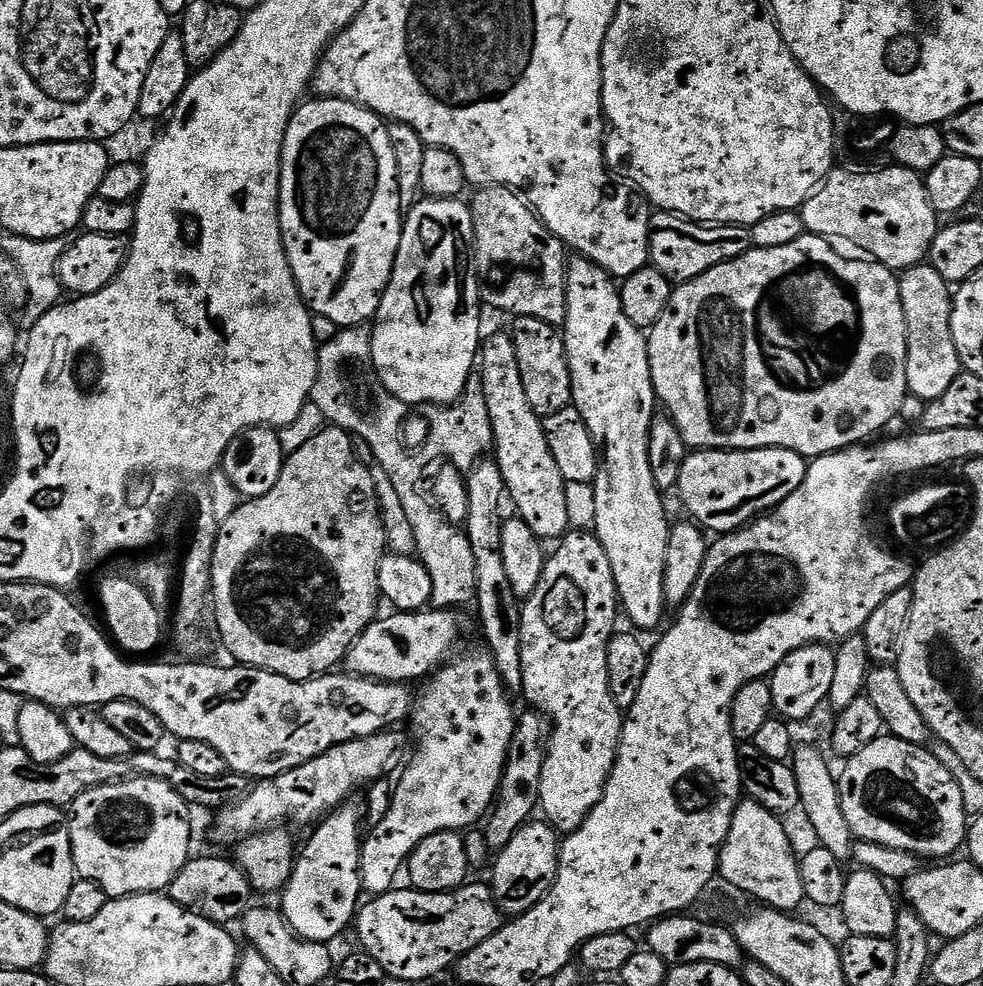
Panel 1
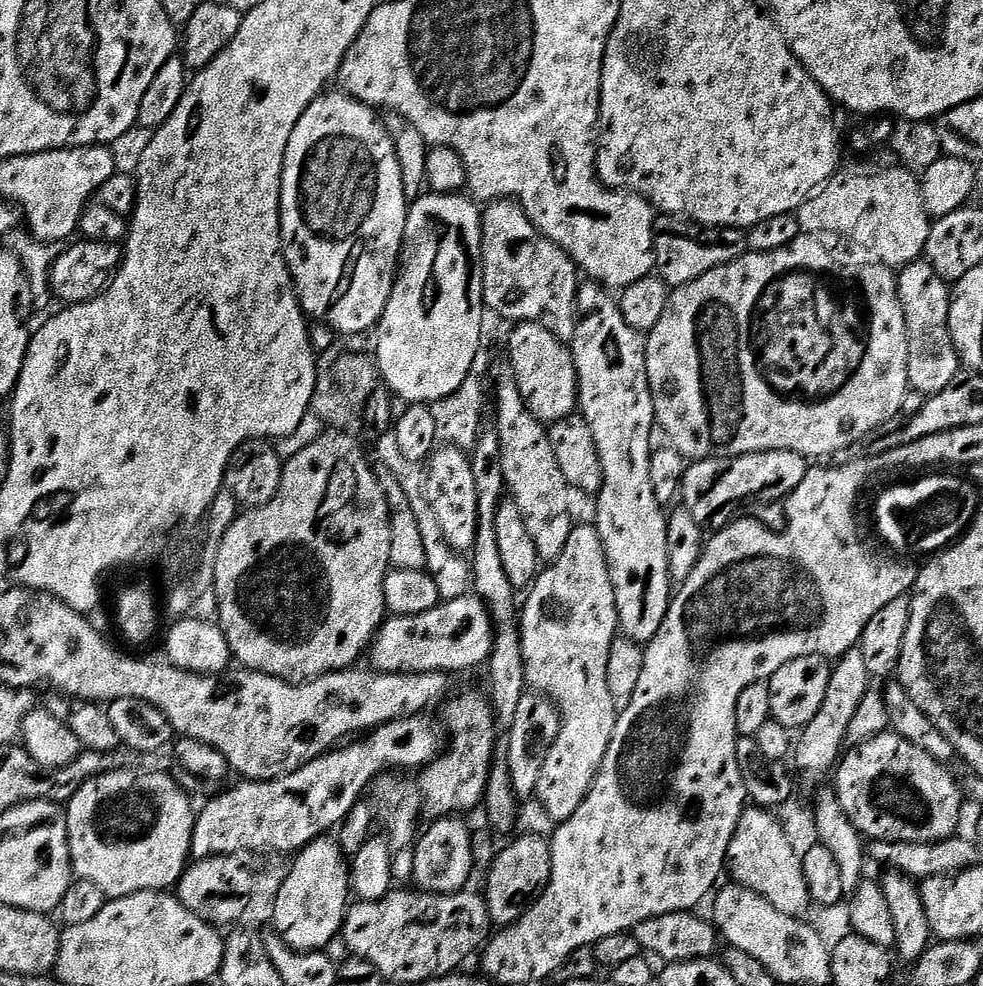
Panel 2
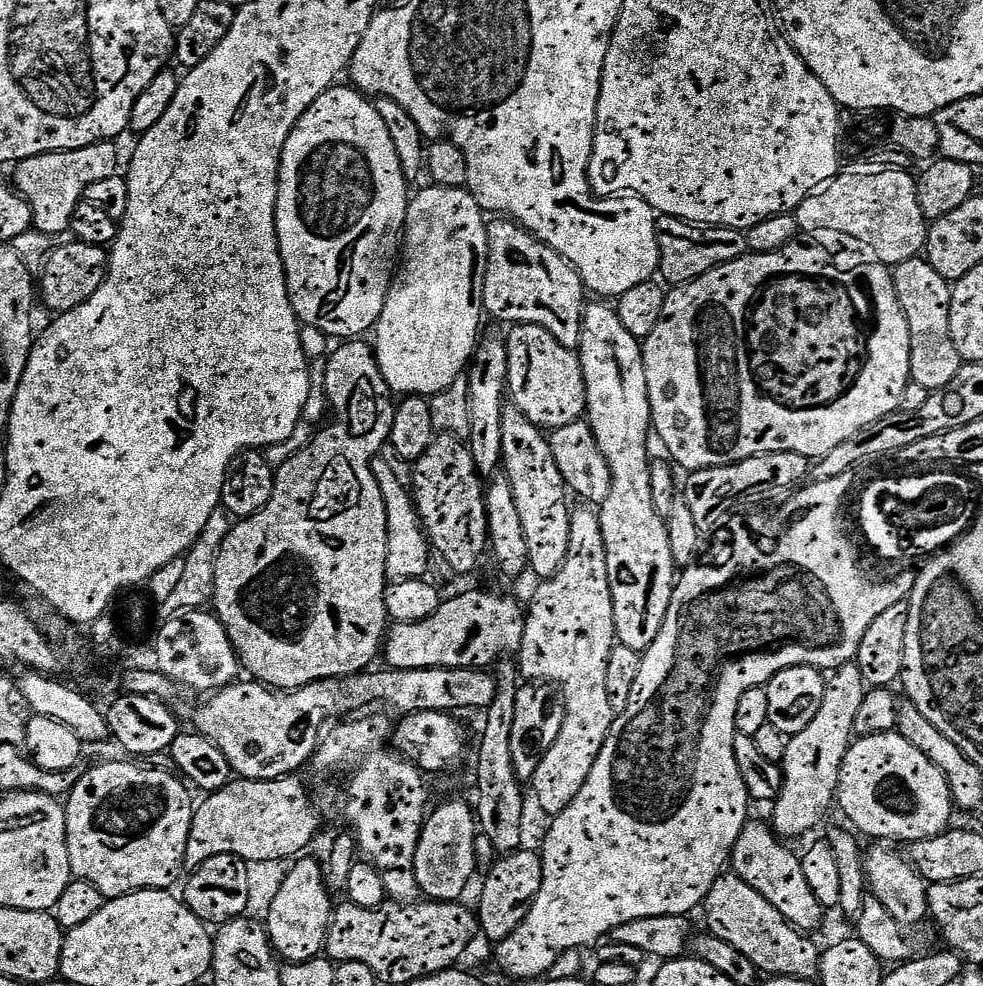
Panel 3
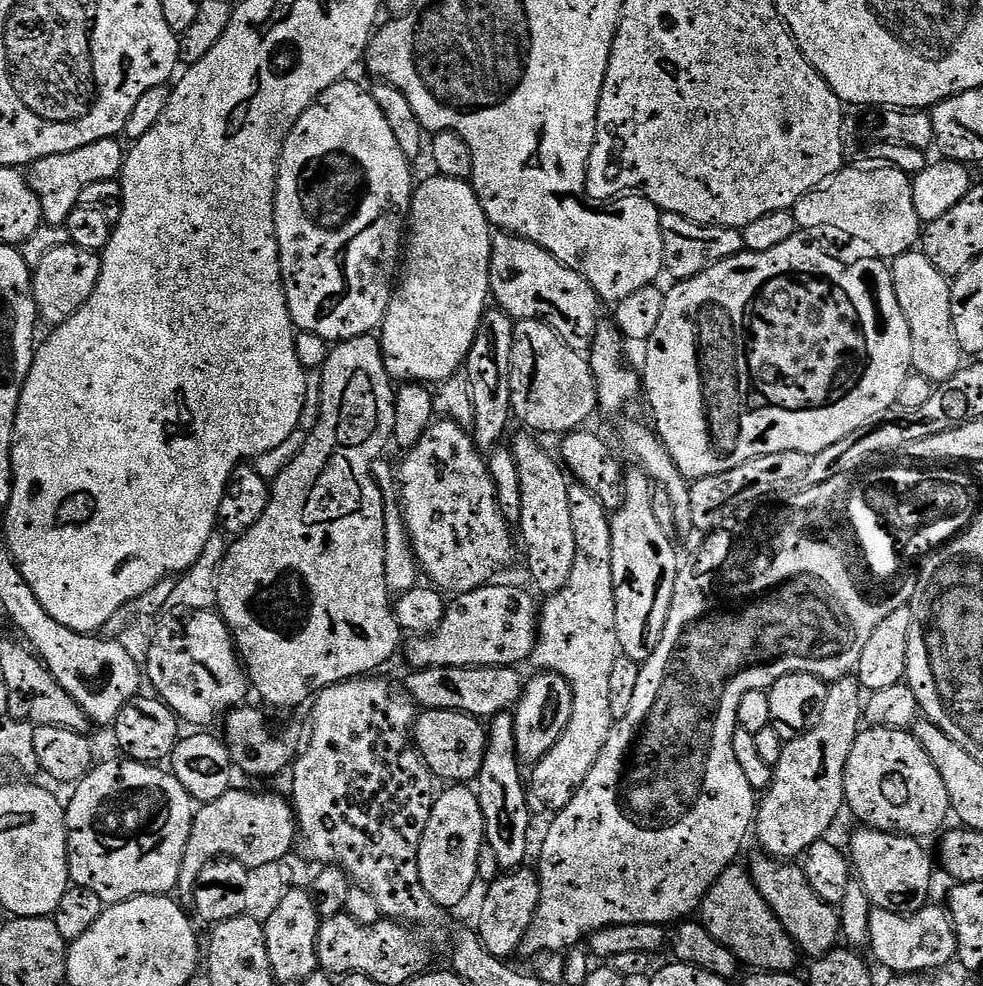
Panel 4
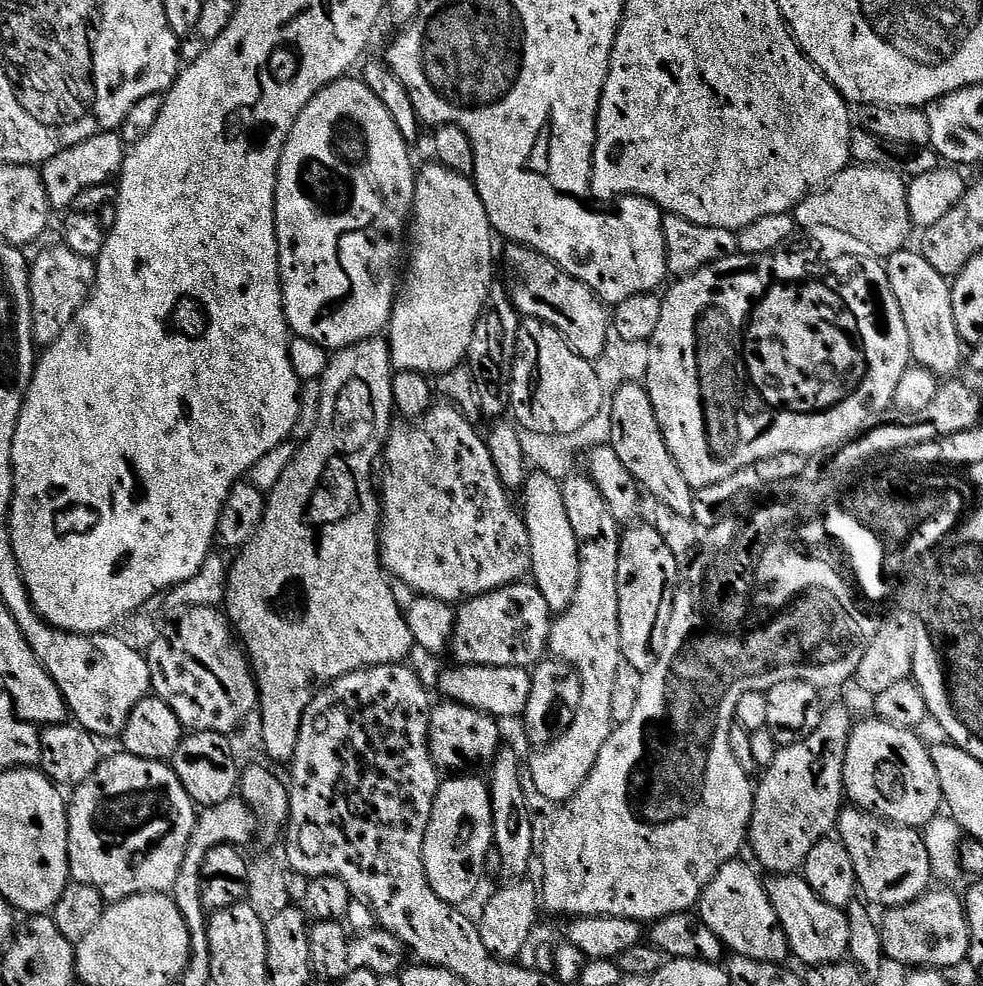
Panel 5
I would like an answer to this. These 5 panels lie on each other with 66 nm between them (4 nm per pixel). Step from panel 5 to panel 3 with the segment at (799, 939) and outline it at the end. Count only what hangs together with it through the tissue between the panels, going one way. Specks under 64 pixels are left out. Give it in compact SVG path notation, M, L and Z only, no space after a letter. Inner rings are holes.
M756 818L749 819L748 823L744 825L742 834L738 836L738 842L732 851L730 868L751 888L758 890L758 894L762 894L766 898L766 902L770 902L770 906L774 906L774 910L778 910L778 914L786 917L789 924L799 928L805 934L812 934L815 933L815 928L823 922L826 910L818 902L818 898L814 898L814 890L810 890L810 882L806 882L806 874L802 874L800 856L797 853L792 853L784 844L787 843L776 835L771 823L764 821L763 824Z

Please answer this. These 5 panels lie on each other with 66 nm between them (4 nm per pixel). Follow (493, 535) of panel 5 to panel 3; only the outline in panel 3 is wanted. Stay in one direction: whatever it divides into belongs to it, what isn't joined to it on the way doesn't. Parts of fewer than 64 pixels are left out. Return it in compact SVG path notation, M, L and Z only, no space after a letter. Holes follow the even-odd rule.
M437 435L429 449L415 462L414 469L416 473L410 484L414 489L415 506L435 555L440 555L456 572L474 571L484 551L489 551L490 539L488 510L484 505L486 488L467 443L453 435Z

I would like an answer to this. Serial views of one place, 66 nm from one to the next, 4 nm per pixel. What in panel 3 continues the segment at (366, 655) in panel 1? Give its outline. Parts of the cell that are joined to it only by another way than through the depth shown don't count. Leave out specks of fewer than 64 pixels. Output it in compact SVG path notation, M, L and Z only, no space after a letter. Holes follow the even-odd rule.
M464 592L453 600L445 599L425 620L393 623L386 633L382 656L388 659L387 667L392 670L487 669L505 654L519 653L520 645L524 643L525 619L525 609L522 604L520 608L519 602L512 596Z

